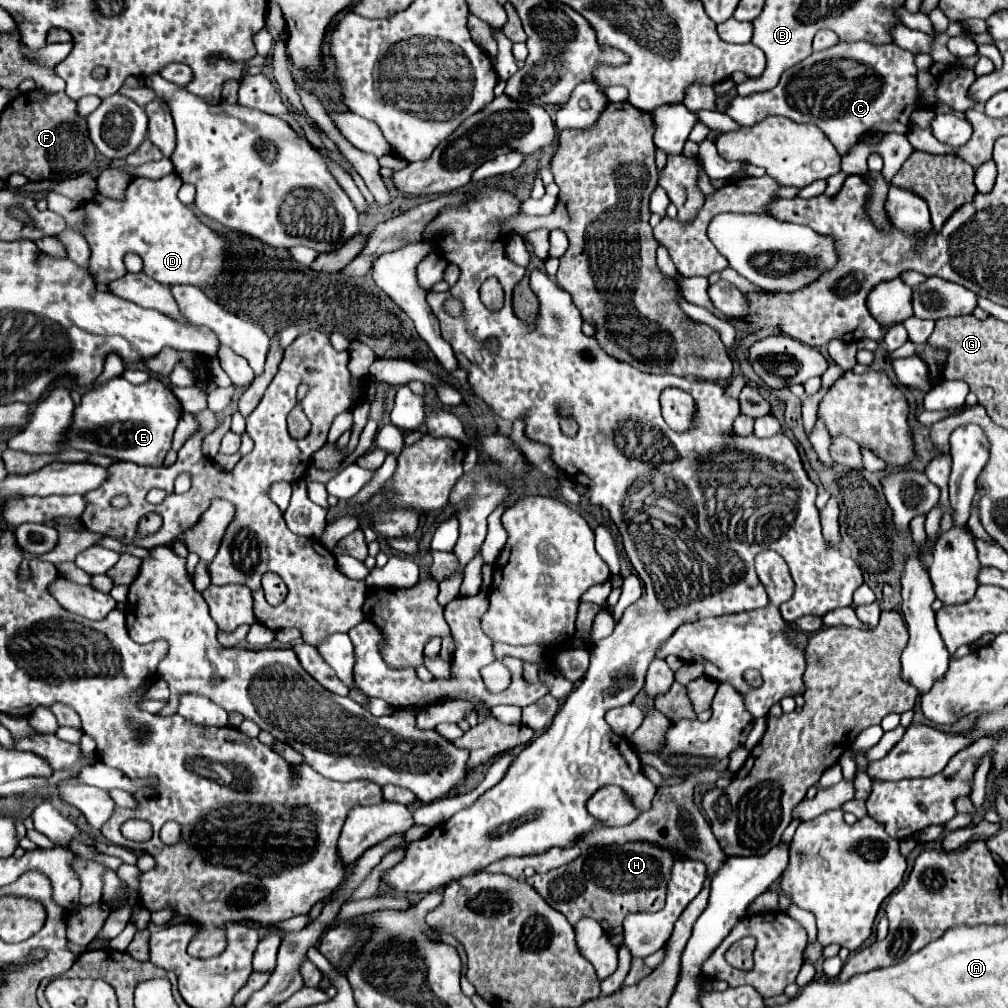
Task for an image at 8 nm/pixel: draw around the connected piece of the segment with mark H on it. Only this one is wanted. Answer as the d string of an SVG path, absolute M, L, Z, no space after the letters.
M623 843L607 847L589 847L575 861L551 869L543 875L533 875L527 883L557 911L561 911L573 925L579 917L605 919L613 925L615 935L621 935L623 917L637 911L659 911L665 903L667 877L671 873L673 857L649 843Z

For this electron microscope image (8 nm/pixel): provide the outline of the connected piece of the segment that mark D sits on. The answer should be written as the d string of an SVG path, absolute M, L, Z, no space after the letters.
M173 172L157 181L133 181L127 189L125 201L95 195L87 203L87 229L83 231L83 237L91 247L89 269L99 283L111 283L123 277L123 255L133 251L143 259L145 275L163 285L191 283L201 289L215 287L217 275L225 271L229 245L179 201L177 194L181 185L179 175Z

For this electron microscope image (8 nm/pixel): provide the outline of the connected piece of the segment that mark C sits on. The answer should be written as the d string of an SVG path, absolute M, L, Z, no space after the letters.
M839 41L831 49L815 51L799 65L787 69L779 83L761 93L753 93L747 97L735 97L729 103L729 109L725 111L735 123L739 125L755 125L763 117L769 115L783 115L795 123L813 123L817 125L829 141L835 145L835 149L845 155L863 133L907 133L907 121L911 121L911 113L923 105L923 99L917 93L917 69L915 69L915 55L903 49L895 49L895 45L871 45L867 41L853 41L845 43Z

